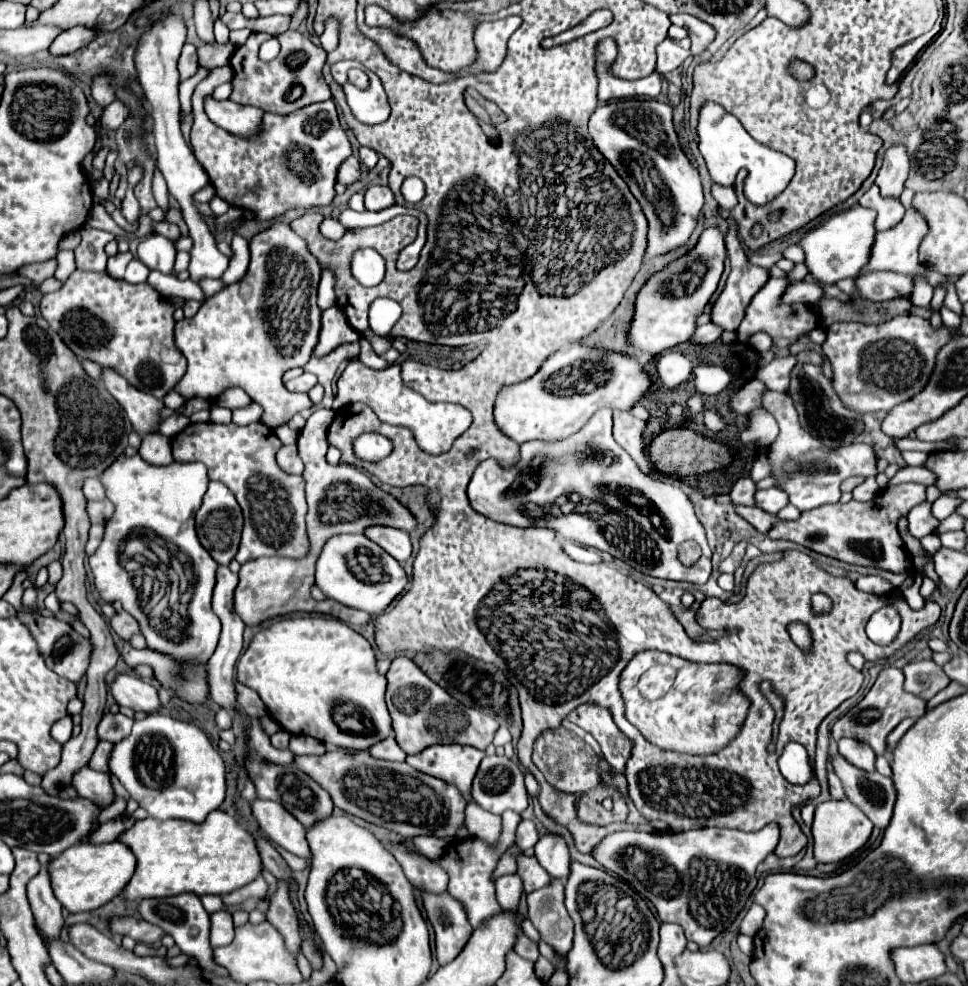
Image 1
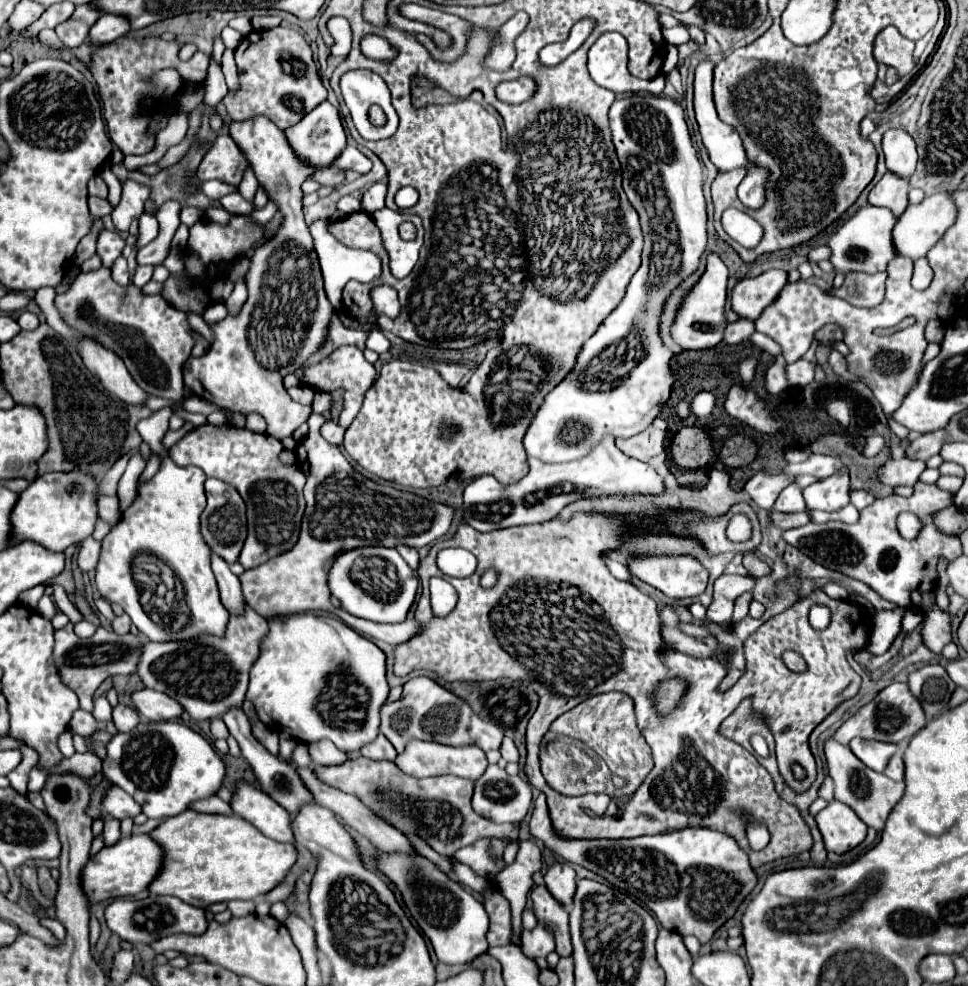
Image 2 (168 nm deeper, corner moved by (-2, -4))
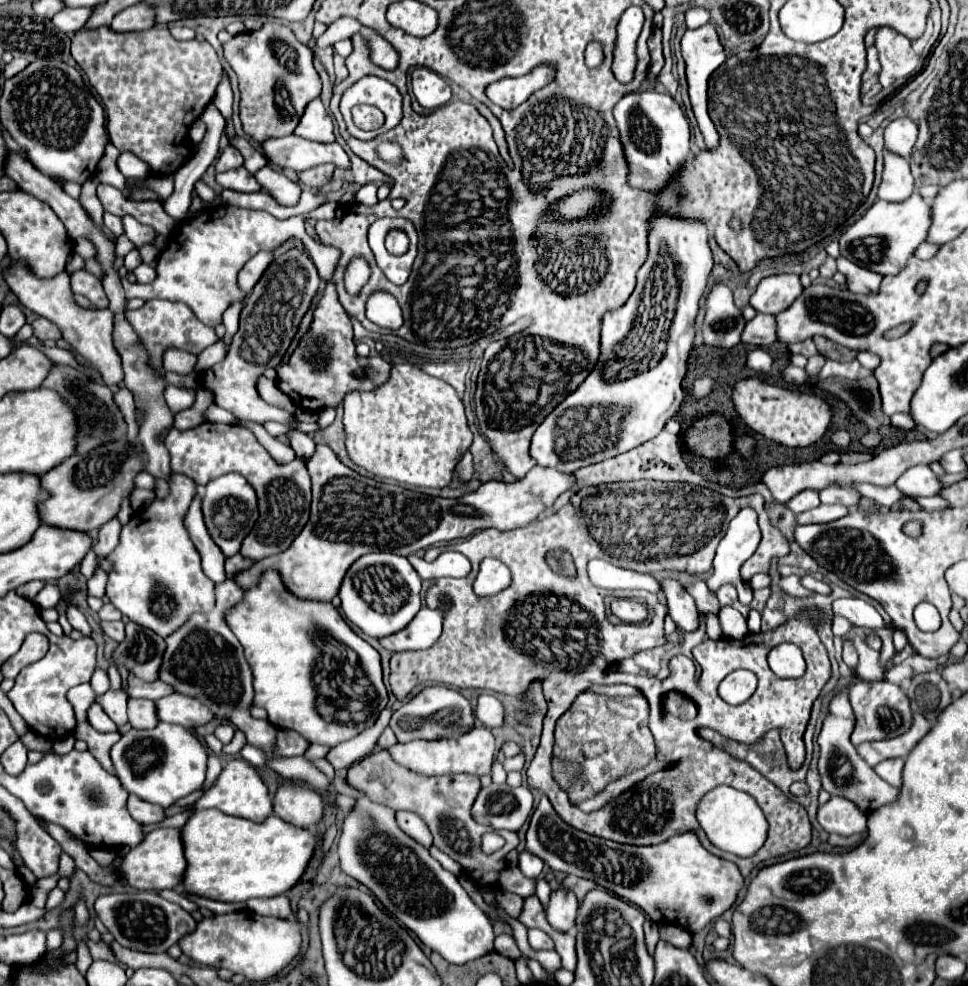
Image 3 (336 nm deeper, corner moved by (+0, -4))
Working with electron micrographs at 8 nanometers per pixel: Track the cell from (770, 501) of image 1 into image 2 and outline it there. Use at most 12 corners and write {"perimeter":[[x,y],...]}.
{"perimeter":[[787,486],[773,510],[807,510],[801,486]]}

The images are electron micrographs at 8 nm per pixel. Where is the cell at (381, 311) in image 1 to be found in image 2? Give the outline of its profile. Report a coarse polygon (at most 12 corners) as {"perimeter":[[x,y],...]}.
{"perimeter":[[379,326],[369,330],[367,348],[383,354],[389,350],[389,340]]}

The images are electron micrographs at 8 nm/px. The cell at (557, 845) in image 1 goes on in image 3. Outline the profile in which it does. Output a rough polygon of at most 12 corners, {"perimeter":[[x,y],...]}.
{"perimeter":[[561,884],[547,904],[549,924],[573,932],[577,896]]}

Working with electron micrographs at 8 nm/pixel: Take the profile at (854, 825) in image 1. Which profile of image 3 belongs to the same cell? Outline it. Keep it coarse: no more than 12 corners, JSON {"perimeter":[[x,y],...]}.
{"perimeter":[[839,796],[819,808],[817,820],[829,834],[867,830],[867,816]]}

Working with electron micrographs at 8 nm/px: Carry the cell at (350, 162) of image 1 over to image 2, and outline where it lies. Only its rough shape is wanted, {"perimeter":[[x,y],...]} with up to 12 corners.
{"perimeter":[[325,168],[313,180],[321,186],[337,186],[345,174],[337,168]]}

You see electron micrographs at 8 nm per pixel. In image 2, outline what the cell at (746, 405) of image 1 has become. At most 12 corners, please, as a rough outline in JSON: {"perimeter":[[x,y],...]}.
{"perimeter":[[779,356],[765,374],[765,390],[769,394],[781,394],[787,390],[785,366]]}

